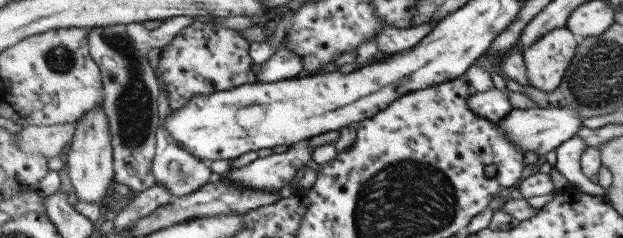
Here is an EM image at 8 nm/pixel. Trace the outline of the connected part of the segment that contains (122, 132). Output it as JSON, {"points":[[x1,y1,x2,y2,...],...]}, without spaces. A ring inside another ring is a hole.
{"points":[[180,16,164,20,155,30,148,30,142,23,119,26,100,26,88,29,88,46,94,61,100,66,104,80,104,105,110,130,112,130,112,144,115,152,115,182,124,184,132,191,142,193,156,185,156,176,152,172,154,156,156,156,157,133,160,127,160,112,158,112,158,96,160,86,154,68,148,62,148,52,152,48,163,50,170,46,184,28,196,22,190,16]]}

